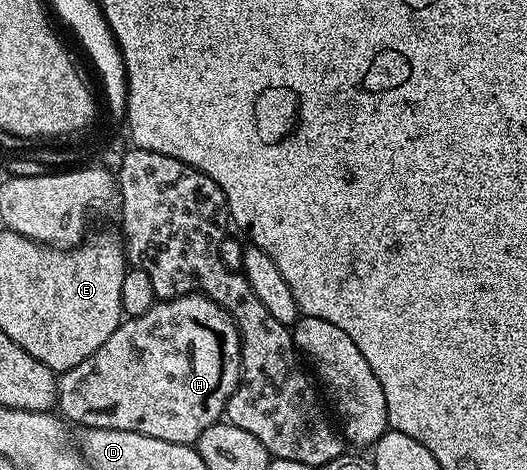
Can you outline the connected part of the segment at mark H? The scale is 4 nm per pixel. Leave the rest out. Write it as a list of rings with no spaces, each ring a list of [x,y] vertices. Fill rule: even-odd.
[[[198,294],[193,296],[182,296],[176,300],[161,300],[155,303],[152,308],[145,310],[145,314],[124,319],[123,323],[109,334],[109,338],[85,362],[77,362],[69,371],[58,377],[59,394],[57,397],[57,408],[64,421],[72,425],[79,424],[83,428],[104,428],[105,430],[129,430],[137,434],[145,434],[149,438],[161,438],[165,442],[177,442],[178,444],[194,445],[200,434],[209,430],[209,426],[220,423],[227,411],[229,398],[239,387],[243,363],[239,353],[239,330],[235,327],[235,321],[220,304],[213,302],[207,296]]]

